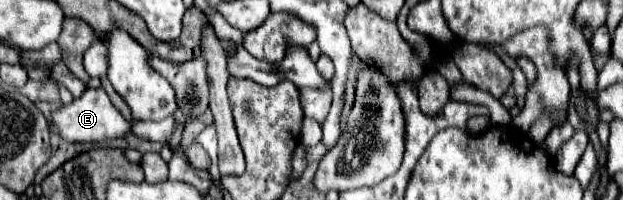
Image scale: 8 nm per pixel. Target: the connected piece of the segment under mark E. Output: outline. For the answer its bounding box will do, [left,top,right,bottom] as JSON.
[53,87,131,141]

